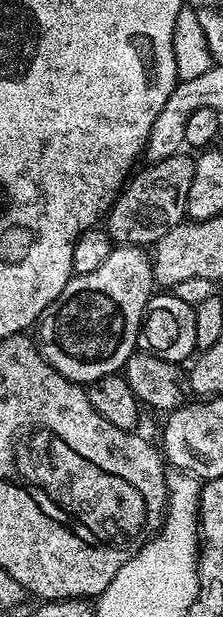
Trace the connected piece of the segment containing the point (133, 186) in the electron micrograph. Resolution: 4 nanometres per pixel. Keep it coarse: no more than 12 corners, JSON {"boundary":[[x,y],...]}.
{"boundary":[[195,159],[151,163],[106,212],[112,244],[147,249],[184,222]]}

